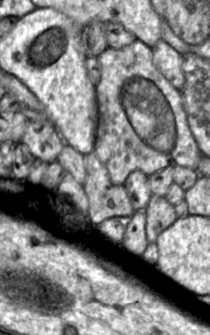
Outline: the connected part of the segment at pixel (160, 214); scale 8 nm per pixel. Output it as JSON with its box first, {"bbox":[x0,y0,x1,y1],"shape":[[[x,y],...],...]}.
{"bbox":[144,195,177,243],"shape":[[[152,195],[144,211],[149,243],[156,242],[157,237],[177,220],[174,205],[170,204],[165,197]]]}

